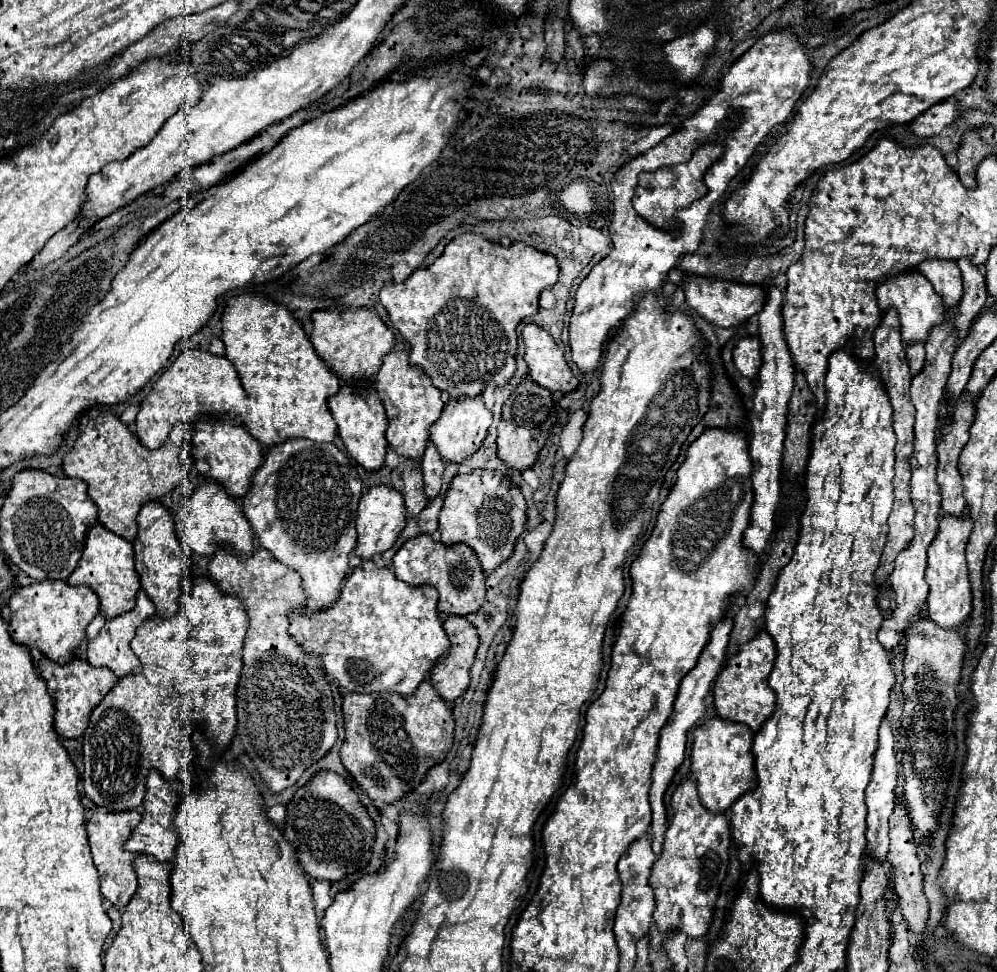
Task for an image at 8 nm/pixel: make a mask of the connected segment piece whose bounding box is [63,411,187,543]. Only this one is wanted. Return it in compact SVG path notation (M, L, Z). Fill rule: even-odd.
M109 411L87 423L75 447L65 455L63 471L65 475L87 483L89 497L99 507L99 523L131 543L137 537L135 517L139 509L147 501L159 501L171 493L187 475L187 469L181 463L181 447L167 441L161 449L143 449L129 427Z

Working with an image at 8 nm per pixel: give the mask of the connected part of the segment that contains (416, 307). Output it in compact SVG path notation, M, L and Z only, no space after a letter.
M465 233L451 241L431 267L415 269L405 283L387 283L379 299L389 313L393 327L411 345L409 363L421 367L447 399L477 397L489 383L505 387L511 381L517 369L517 325L537 313L541 291L551 289L557 279L559 265L553 255L539 253L523 243L503 247L481 235Z

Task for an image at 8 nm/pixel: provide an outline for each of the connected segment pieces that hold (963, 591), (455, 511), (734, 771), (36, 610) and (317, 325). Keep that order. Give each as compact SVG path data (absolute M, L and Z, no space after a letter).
M943 517L939 521L939 533L929 547L929 567L925 571L925 579L929 583L929 601L927 615L941 629L957 631L971 613L971 583L969 571L965 563L965 545L969 541L969 533L973 523L969 517Z
M479 469L479 473L459 475L451 483L439 515L439 533L443 545L471 545L479 565L483 567L485 575L489 575L495 567L513 555L515 543L525 531L525 523L527 505L521 491L515 489L501 473L483 473L483 469Z
M709 719L695 729L691 749L691 773L697 781L701 803L711 813L725 813L741 795L755 788L755 767L752 754L753 731L743 723L725 719Z
M41 581L17 589L9 601L9 609L9 635L15 643L39 649L51 661L67 663L75 657L75 651L87 635L87 625L99 613L99 601L89 587L71 587L65 581Z
M335 307L313 313L311 343L317 355L327 363L327 367L349 383L349 381L373 381L377 371L381 369L383 357L391 353L395 345L395 337L373 309Z

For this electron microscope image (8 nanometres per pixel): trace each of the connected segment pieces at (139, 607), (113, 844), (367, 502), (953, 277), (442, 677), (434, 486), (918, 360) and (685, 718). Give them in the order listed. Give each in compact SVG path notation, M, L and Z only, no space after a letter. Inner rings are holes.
M139 591L135 609L133 609L131 613L121 615L121 617L107 619L105 627L101 629L101 633L89 643L89 647L87 647L89 659L87 659L87 661L89 661L93 667L107 667L107 669L111 669L119 679L123 679L123 677L127 677L127 675L131 675L131 673L141 673L141 663L139 663L139 659L135 657L135 653L131 651L129 643L131 643L131 639L135 637L137 627L143 625L143 623L145 623L147 619L151 619L153 615L155 615L153 603L149 601L149 597L147 597L143 591Z
M95 809L91 821L87 823L87 835L89 835L89 845L91 845L91 855L93 863L99 871L99 881L101 881L101 895L115 907L115 909L125 909L125 905L131 901L133 893L137 891L137 875L133 869L135 853L127 853L123 849L125 841L133 833L133 829L139 825L141 815L137 811L131 813L107 813L105 809Z
M385 485L371 487L359 501L359 509L357 509L357 535L359 537L357 537L357 547L353 553L363 561L385 553L387 549L393 547L405 523L407 523L407 515L403 513L403 497L399 497L395 489L385 487Z
M923 261L919 271L931 281L937 295L941 295L945 307L953 307L963 297L961 271L955 261Z
M447 617L443 629L451 641L451 651L431 671L431 685L449 703L463 697L469 687L469 669L475 659L479 635L465 617Z
M429 441L423 461L421 461L421 473L423 473L423 481L425 481L427 499L435 499L435 495L439 495L443 471L445 471L445 465L443 465L443 461L439 461L439 453L435 453L435 445L431 445L431 441Z
M915 343L915 345L907 347L907 361L909 361L909 367L911 367L911 377L921 373L921 369L925 365L925 347L923 347L923 343Z
M729 613L715 629L711 635L709 645L705 647L697 667L685 675L685 679L681 681L679 687L679 695L675 699L675 711L671 713L671 719L667 721L667 725L661 729L661 737L659 737L659 747L657 747L657 759L653 763L653 773L651 773L651 791L649 791L649 803L651 803L651 813L653 813L653 823L651 823L651 835L653 835L653 853L659 857L663 851L663 835L667 829L667 811L665 811L665 791L671 785L677 769L681 767L683 759L685 759L685 747L687 747L687 731L705 715L705 705L703 699L705 695L711 691L711 685L715 681L715 677L721 671L721 665L725 661L725 653L727 653L727 641L729 641L729 633L731 633L731 625L733 625L733 615Z

